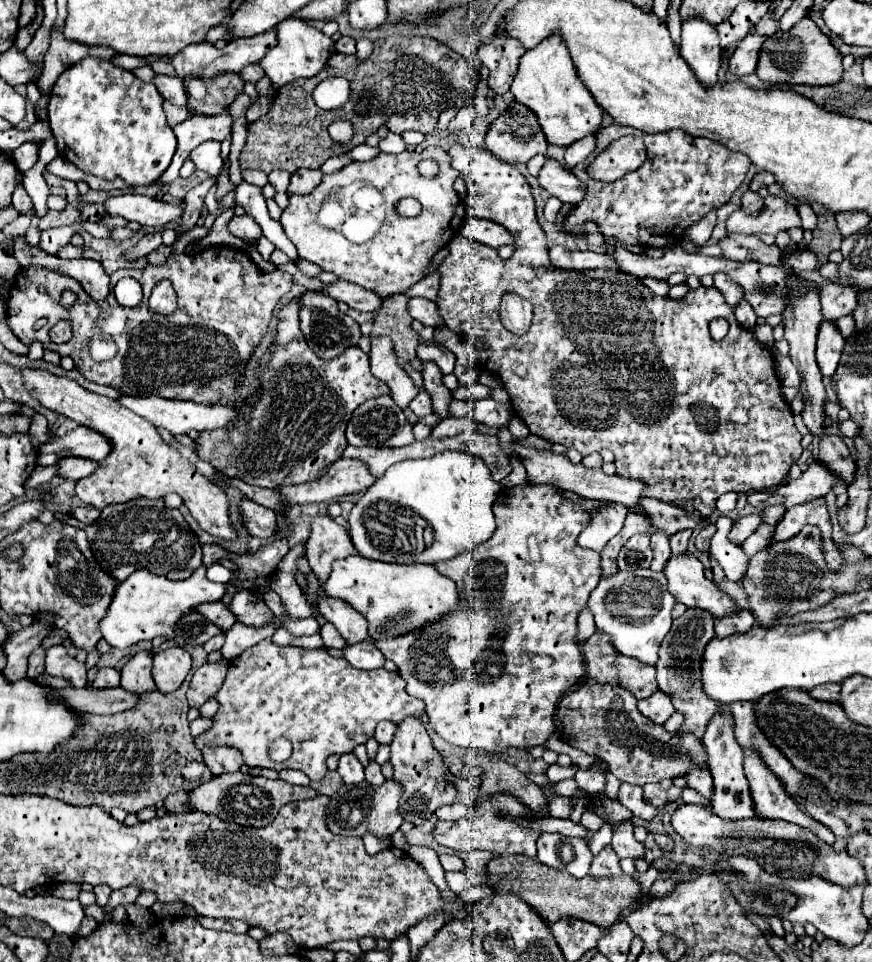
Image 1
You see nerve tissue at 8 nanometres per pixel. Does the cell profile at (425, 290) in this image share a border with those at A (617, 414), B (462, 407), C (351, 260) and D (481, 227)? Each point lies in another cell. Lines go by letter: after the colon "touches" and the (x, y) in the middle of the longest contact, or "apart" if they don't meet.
A: touches (439, 284)
B: apart
C: touches (413, 284)
D: apart

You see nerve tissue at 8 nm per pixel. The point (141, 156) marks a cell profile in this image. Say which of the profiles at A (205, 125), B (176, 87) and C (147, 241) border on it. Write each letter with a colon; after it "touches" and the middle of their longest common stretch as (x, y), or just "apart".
A: touches (173, 155)
B: touches (158, 91)
C: apart

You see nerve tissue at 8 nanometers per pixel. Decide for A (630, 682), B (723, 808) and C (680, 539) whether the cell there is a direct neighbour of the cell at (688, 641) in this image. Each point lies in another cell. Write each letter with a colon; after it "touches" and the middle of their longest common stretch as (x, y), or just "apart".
A: touches (655, 677)
B: touches (708, 722)
C: apart

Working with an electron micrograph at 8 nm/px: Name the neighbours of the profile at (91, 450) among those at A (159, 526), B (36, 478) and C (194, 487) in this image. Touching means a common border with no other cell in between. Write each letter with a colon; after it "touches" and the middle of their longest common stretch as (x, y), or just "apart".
A: apart
B: touches (52, 464)
C: touches (102, 435)

